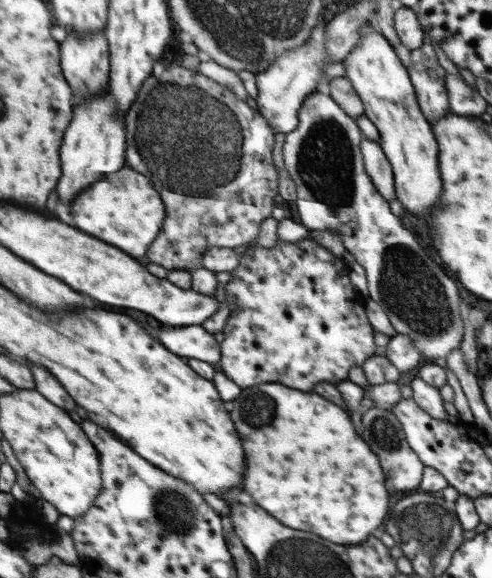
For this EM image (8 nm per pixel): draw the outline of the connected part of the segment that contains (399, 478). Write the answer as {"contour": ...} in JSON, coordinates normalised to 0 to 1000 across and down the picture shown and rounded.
{"contour":[[[750,708],[738,718],[738,749],[734,749],[738,763],[754,773],[754,780],[770,791],[770,801],[778,811],[787,811],[787,829],[799,836],[799,843],[807,849],[831,849],[852,843],[856,834],[856,822],[860,818],[858,794],[848,785],[835,780],[837,772],[825,761],[825,747],[817,740],[817,730],[803,721],[795,708]]]}

